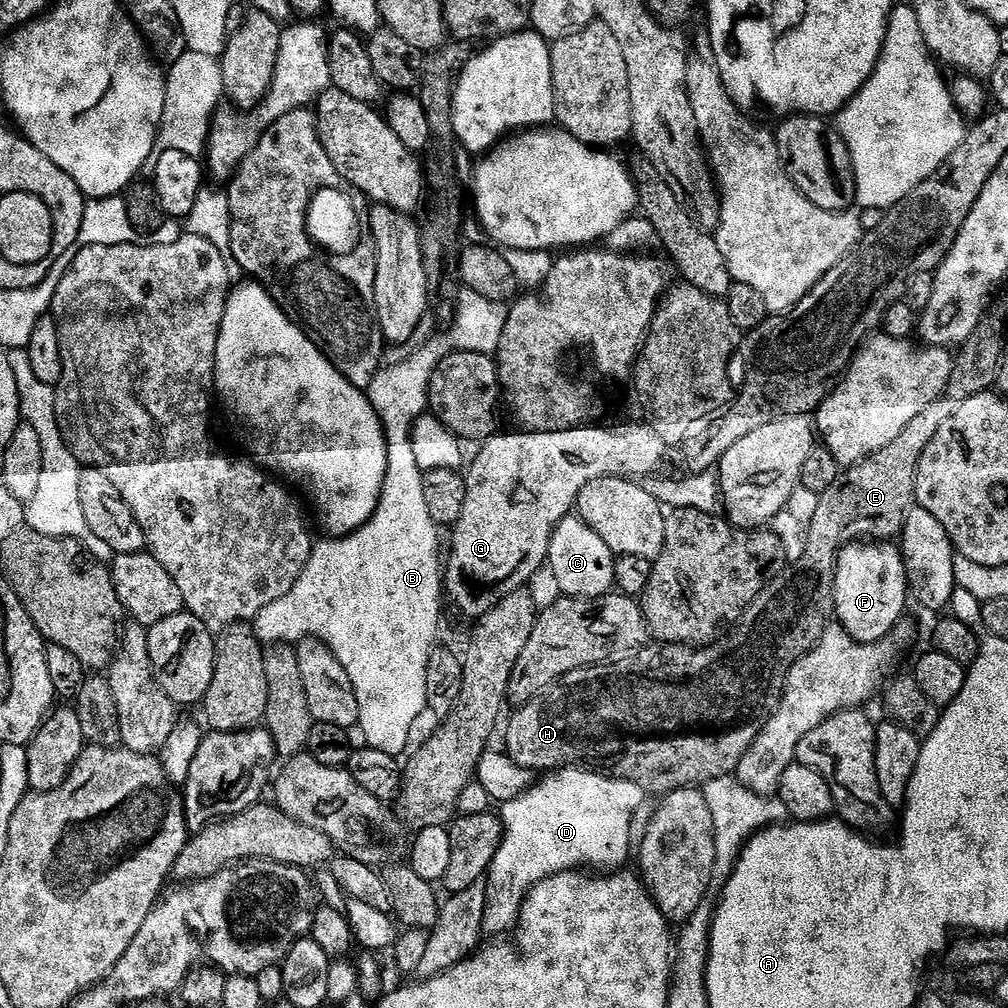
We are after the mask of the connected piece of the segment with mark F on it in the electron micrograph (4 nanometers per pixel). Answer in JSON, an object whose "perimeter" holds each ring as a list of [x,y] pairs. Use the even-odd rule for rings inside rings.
{"perimeter":[[[857,542],[855,544],[849,544],[847,548],[841,548],[835,561],[834,569],[836,568],[836,608],[834,604],[834,616],[838,619],[839,627],[843,628],[845,632],[850,634],[850,638],[854,638],[859,644],[873,644],[878,642],[882,638],[886,638],[891,634],[892,629],[897,624],[901,623],[902,617],[900,616],[904,612],[904,607],[910,604],[910,591],[907,570],[904,568],[904,557],[901,556],[901,549],[892,542]]]}

